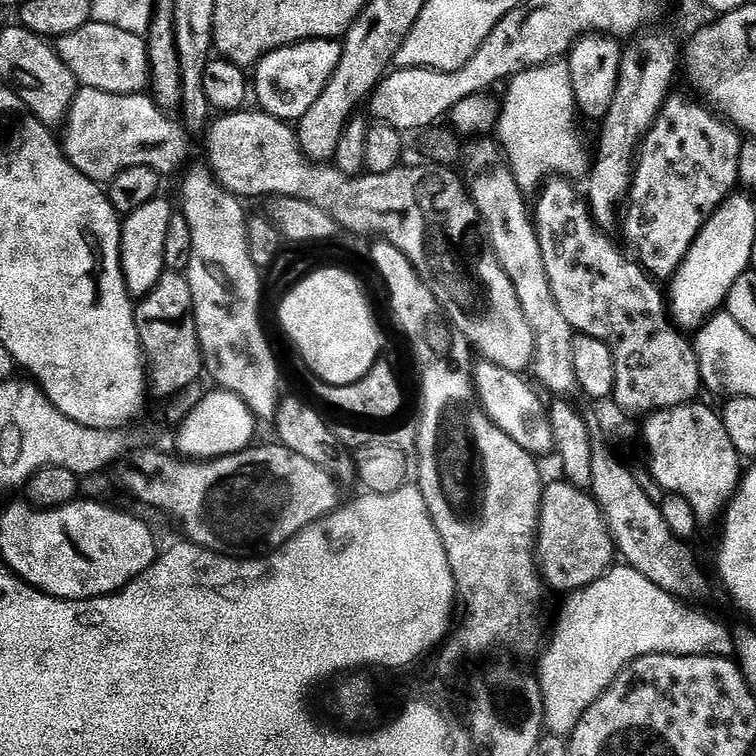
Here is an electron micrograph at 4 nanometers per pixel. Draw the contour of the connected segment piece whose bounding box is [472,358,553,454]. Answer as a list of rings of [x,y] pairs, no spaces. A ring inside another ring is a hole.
[[[483,358],[475,361],[472,370],[472,382],[476,385],[476,398],[484,407],[485,414],[511,440],[518,442],[518,446],[522,446],[526,451],[533,454],[551,453],[553,451],[552,431],[545,405],[540,405],[541,393],[531,383],[528,385],[524,379],[521,373],[511,372]]]

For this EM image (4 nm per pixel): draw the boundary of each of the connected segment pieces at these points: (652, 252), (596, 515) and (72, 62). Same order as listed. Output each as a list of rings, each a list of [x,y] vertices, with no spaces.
[[[669,96],[662,106],[660,117],[653,122],[638,149],[632,174],[632,191],[626,197],[628,213],[625,216],[623,213],[622,224],[624,220],[627,247],[636,251],[634,256],[640,267],[660,282],[671,281],[672,275],[680,269],[680,263],[686,258],[694,238],[698,238],[702,226],[706,226],[714,210],[718,210],[724,199],[733,195],[738,188],[741,133],[727,119],[721,118],[711,107],[708,108],[703,108],[688,96]]]
[[[559,482],[548,484],[544,489],[544,496],[540,499],[540,527],[536,534],[536,559],[540,575],[549,589],[557,588],[563,594],[577,592],[580,588],[590,586],[598,578],[602,578],[609,568],[613,567],[618,553],[612,535],[600,505],[592,499],[585,489],[575,488],[573,484]]]
[[[90,22],[69,36],[55,41],[56,52],[74,74],[80,88],[93,88],[110,94],[134,96],[149,87],[148,41],[138,34],[118,30],[118,26],[106,26]]]

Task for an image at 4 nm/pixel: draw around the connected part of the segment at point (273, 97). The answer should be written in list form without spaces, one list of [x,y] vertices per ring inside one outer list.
[[[304,40],[266,54],[254,68],[254,84],[260,87],[259,107],[279,120],[299,122],[326,90],[326,82],[338,66],[341,47],[340,40]]]

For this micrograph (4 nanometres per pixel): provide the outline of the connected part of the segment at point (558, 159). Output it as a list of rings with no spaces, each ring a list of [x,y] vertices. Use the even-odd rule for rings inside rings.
[[[567,63],[541,64],[538,68],[519,72],[507,88],[508,117],[502,120],[502,152],[516,175],[518,186],[531,190],[549,178],[583,177],[589,171],[590,162],[586,160],[580,136],[576,133],[578,109]]]

